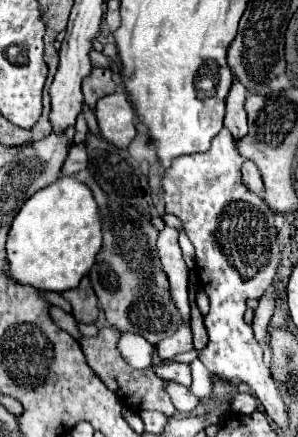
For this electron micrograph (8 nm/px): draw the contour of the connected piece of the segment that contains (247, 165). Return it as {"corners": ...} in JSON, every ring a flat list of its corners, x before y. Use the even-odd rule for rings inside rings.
{"corners":[[244,160,244,164,242,164,242,182,244,182,246,188,250,188,254,194,262,196,264,184,262,184,262,178,260,178,260,170,258,170,258,166,254,166,254,162]]}

